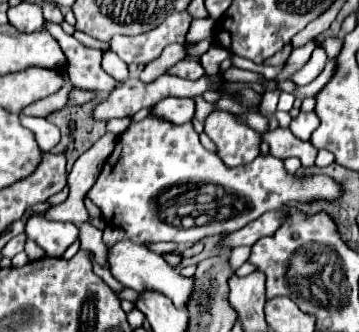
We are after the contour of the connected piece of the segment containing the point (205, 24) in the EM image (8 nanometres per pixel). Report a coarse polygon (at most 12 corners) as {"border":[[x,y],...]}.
{"border":[[210,17],[194,19],[188,29],[186,41],[210,37],[214,21]]}

